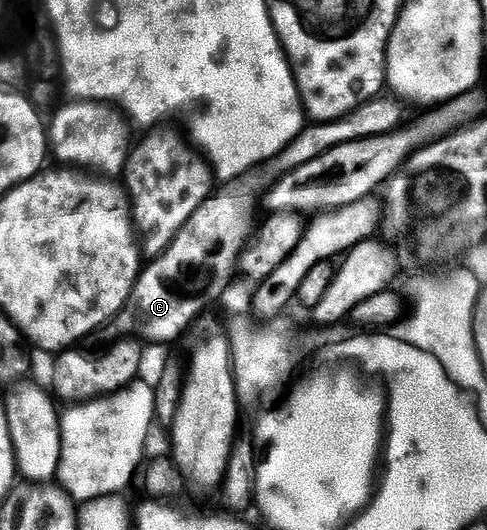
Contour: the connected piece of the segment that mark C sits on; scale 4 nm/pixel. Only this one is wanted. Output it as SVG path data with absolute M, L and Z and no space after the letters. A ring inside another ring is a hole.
M375 98L368 104L361 104L356 111L349 112L341 120L334 120L330 123L315 123L313 126L303 128L301 134L295 138L278 156L271 160L261 169L262 176L258 174L246 174L241 178L229 181L222 189L215 191L200 207L188 218L186 225L176 234L176 238L167 246L166 251L160 256L155 256L149 261L150 264L141 269L138 273L138 281L134 283L132 294L121 312L114 317L112 329L115 337L137 338L139 341L150 344L170 344L177 336L182 336L190 328L190 323L209 306L213 300L218 300L226 292L230 279L238 272L238 260L246 245L250 243L256 232L256 220L254 215L260 208L260 197L267 186L273 185L278 177L286 176L292 170L304 166L304 162L312 162L320 154L340 146L344 142L353 140L364 140L373 136L380 136L387 132L396 132L400 127L398 112L390 108L390 104L383 98ZM386 112L383 120L378 120L378 115Z

